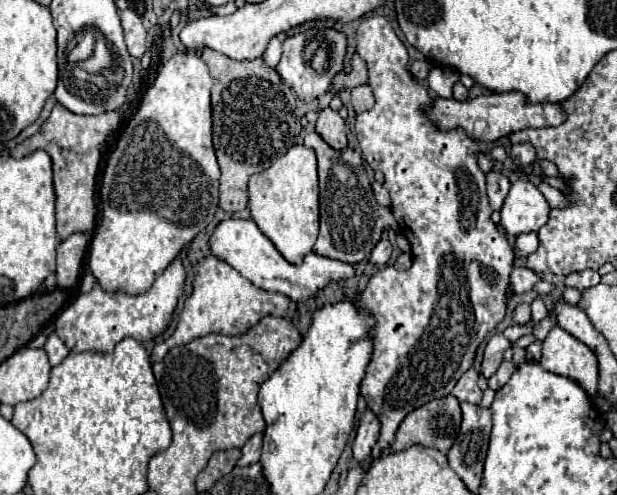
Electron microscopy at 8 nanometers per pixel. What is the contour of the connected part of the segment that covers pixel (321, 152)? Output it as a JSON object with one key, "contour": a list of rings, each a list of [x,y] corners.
{"contour":[[[316,132],[306,134],[304,146],[310,146],[318,156],[320,236],[314,244],[314,252],[326,258],[348,262],[348,264],[362,262],[380,242],[380,236],[386,228],[398,231],[400,226],[391,209],[378,206],[378,202],[374,200],[370,180],[358,152],[354,152],[352,148],[334,150]]]}

